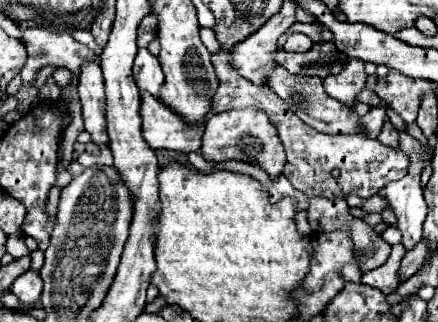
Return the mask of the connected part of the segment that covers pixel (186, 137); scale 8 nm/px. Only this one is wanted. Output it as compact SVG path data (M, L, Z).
M141 93L141 119L143 119L143 137L151 149L169 149L191 153L201 147L203 123L187 125L165 107L151 93Z

